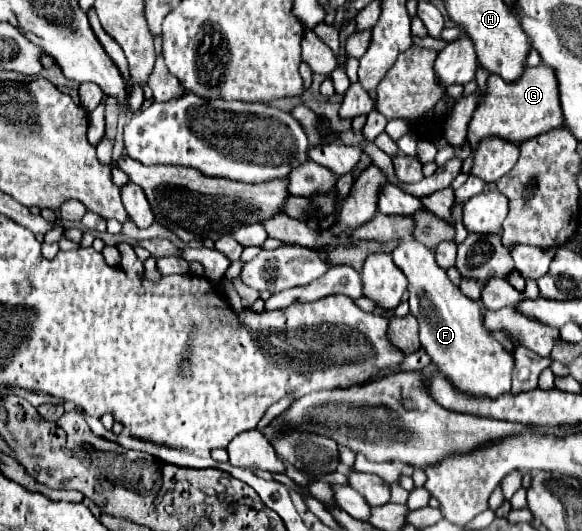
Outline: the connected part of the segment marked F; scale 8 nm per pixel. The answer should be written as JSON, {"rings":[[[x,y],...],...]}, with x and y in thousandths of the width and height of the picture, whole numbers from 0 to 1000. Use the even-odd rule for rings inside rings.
{"rings":[[[710,448],[689,452],[672,478],[703,527],[703,576],[706,591],[720,603],[723,652],[754,689],[758,704],[765,704],[778,727],[802,742],[851,750],[875,738],[885,678],[823,606],[823,569],[792,554],[765,508],[751,501],[744,471],[723,456]]]}

